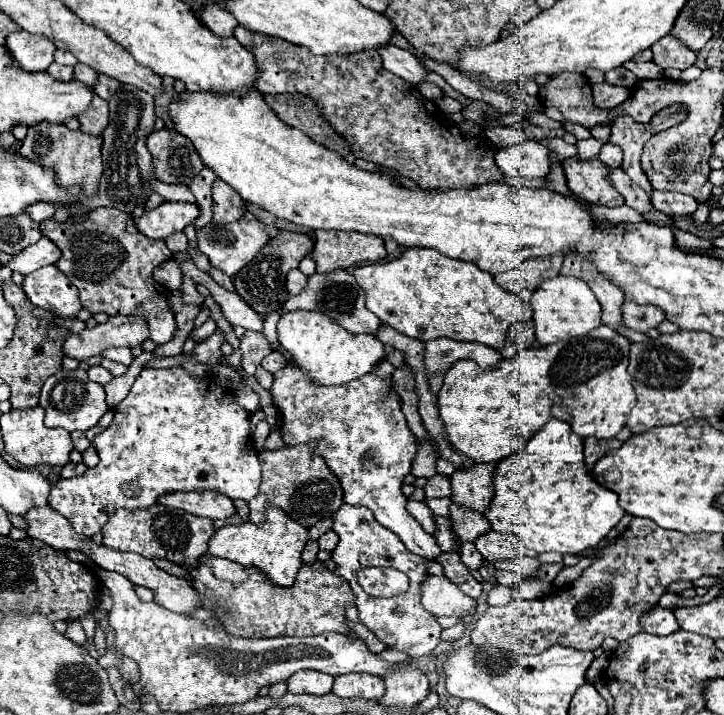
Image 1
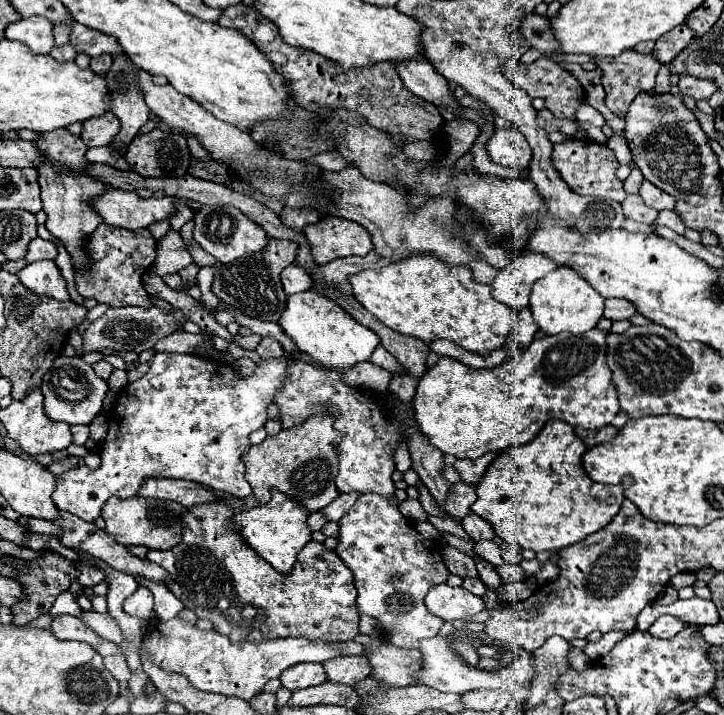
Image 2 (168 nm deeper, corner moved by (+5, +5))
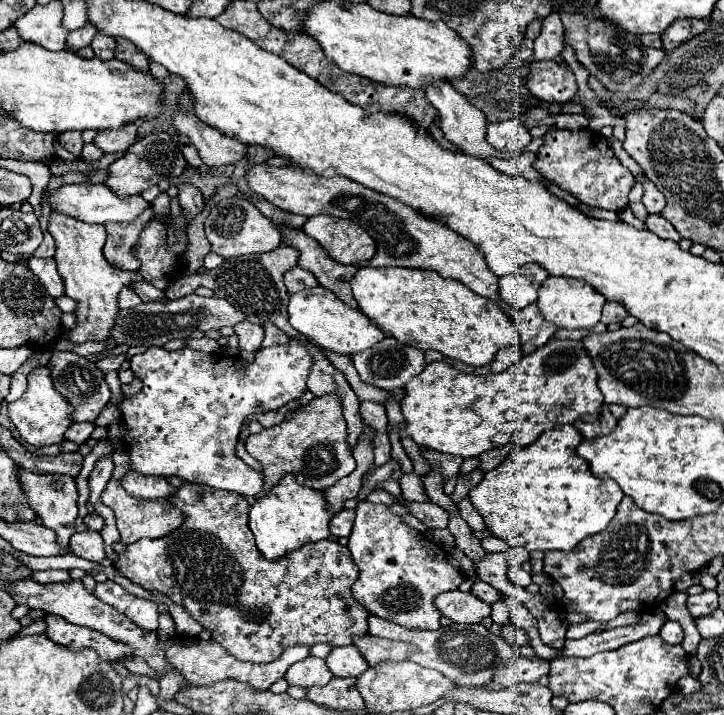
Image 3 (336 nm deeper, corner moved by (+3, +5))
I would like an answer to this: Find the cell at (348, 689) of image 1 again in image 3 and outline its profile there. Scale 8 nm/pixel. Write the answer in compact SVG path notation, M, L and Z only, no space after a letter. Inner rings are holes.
M354 645L334 647L326 657L326 665L334 677L358 677L368 669L366 659Z

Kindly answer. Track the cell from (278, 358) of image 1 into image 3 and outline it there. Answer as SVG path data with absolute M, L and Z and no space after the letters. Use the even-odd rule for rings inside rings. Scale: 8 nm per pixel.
M264 323L264 331L266 331L266 337L264 337L264 341L262 341L262 347L284 345L284 343L288 343L288 341L290 341L290 337L288 337L282 329L274 327L272 323Z

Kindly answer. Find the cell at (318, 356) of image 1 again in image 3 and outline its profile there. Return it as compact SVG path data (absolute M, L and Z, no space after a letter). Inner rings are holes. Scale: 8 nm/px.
M312 287L290 295L288 305L290 325L300 331L302 335L314 339L314 343L322 349L336 351L340 355L354 355L364 349L370 349L378 341L384 339L384 333L380 327L376 327L368 317L364 317L358 309L352 309L342 299L338 299L330 289L324 287Z

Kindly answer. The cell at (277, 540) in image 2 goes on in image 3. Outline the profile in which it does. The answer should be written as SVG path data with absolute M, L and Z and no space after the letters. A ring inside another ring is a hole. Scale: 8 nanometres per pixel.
M286 475L276 487L272 487L268 495L256 499L256 503L250 507L248 527L254 533L256 547L260 549L260 553L266 559L280 559L306 543L328 539L328 523L332 517L334 513L330 511L324 491L308 489L300 485L294 475Z

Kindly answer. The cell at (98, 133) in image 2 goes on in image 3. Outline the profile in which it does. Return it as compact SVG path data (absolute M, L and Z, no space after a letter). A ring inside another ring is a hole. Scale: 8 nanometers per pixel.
M130 123L114 131L108 131L108 129L100 131L94 139L94 145L104 153L124 153L136 141L136 137L138 137L138 127Z

